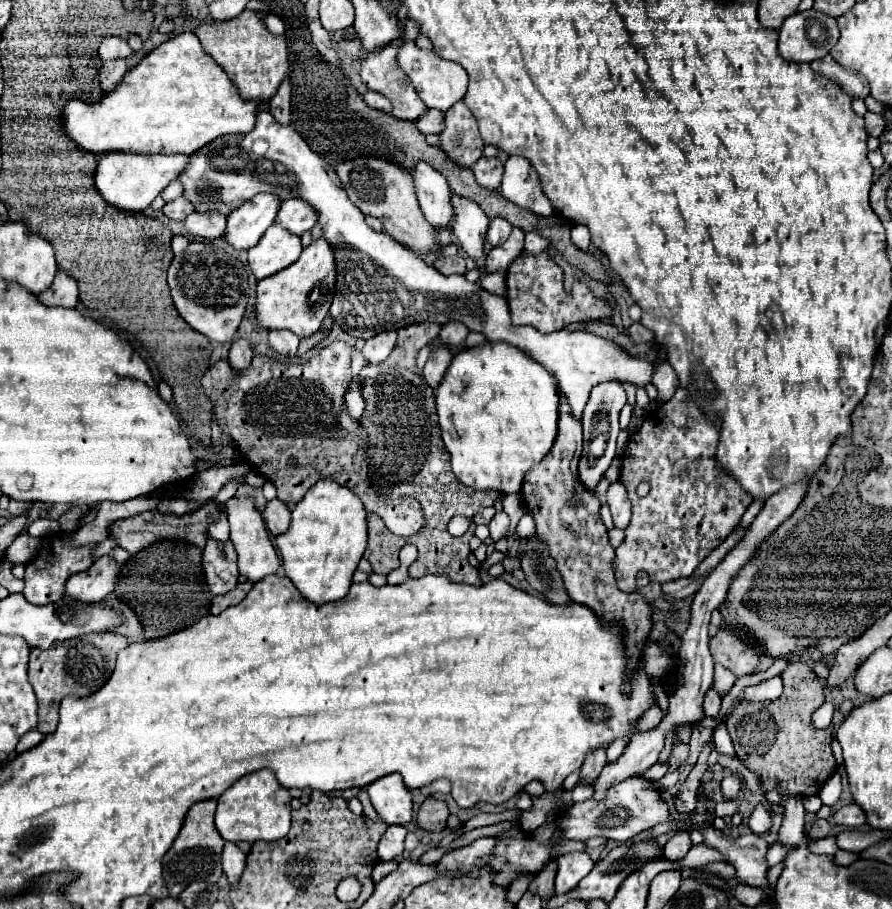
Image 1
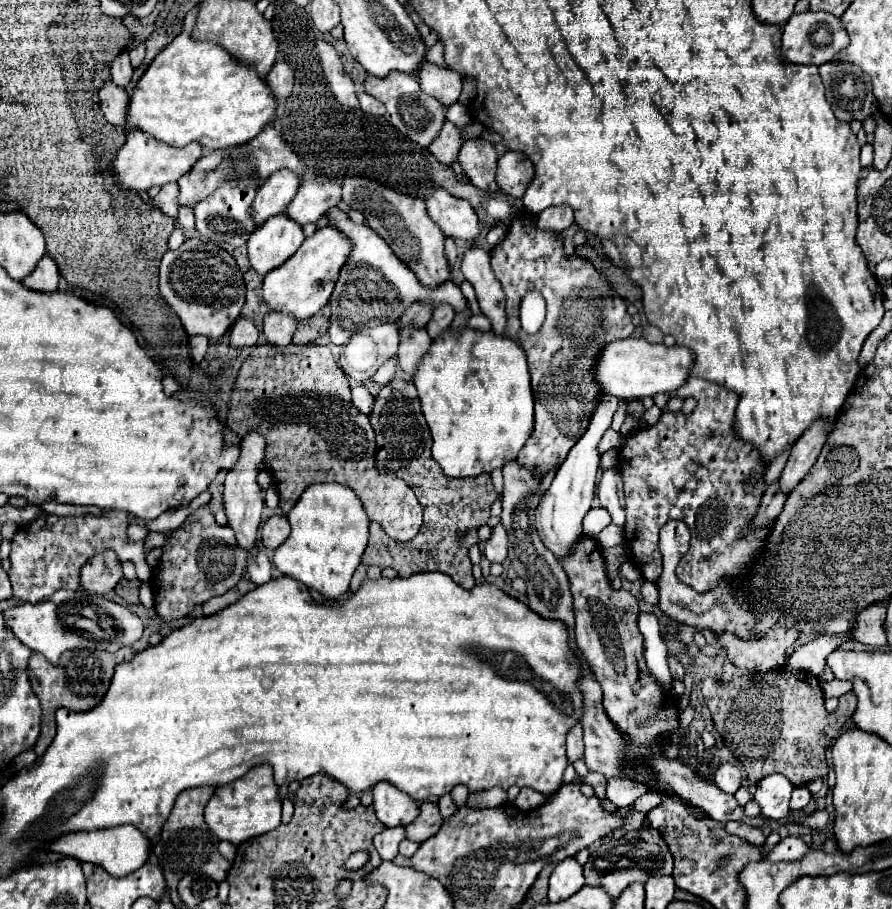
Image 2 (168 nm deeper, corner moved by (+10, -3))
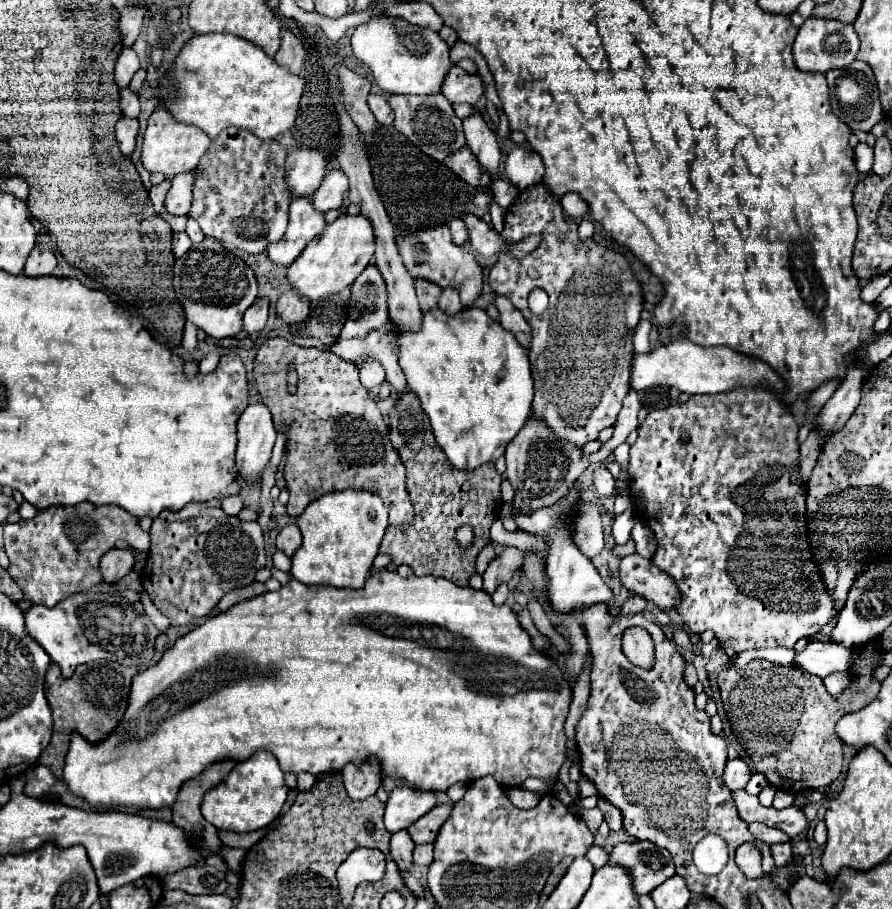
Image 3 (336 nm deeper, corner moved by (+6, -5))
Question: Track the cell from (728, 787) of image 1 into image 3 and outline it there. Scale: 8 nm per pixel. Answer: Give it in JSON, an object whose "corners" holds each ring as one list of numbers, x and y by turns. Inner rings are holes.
{"corners":[[732,759,726,763,726,771,724,771,724,783,730,791,736,789,744,789,746,783,750,779,750,767,742,761,742,759]]}

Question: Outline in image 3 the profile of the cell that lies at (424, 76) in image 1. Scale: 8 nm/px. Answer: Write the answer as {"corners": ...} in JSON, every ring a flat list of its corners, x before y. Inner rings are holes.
{"corners":[[452,65,448,75,442,81,442,95,450,103,472,103,476,105,482,97,484,85,478,75,468,75,458,65]]}

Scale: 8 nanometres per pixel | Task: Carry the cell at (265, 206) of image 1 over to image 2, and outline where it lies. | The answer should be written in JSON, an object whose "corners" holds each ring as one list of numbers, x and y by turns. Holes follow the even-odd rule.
{"corners":[[284,167,280,171,272,173,268,177,268,181,264,181,264,185,260,187,260,191,258,191,258,195,252,203,254,223,262,225,272,215,278,215,278,213,286,211,288,203,296,195,300,183,302,181,300,181,298,173,294,173,292,169]]}

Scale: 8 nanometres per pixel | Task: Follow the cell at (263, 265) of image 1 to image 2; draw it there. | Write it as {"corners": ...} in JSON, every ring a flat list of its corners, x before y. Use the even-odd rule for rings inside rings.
{"corners":[[286,213,274,215,248,239,250,265,256,273,266,275,290,259,290,255,302,245,304,239,302,225,298,225]]}

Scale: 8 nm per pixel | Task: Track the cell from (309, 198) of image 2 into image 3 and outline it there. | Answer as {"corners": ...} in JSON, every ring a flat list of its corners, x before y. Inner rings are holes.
{"corners":[[336,169,322,179,320,187,312,195,312,205,316,211,326,213,330,209,338,209,344,203,346,195,348,195,348,179,342,169]]}

